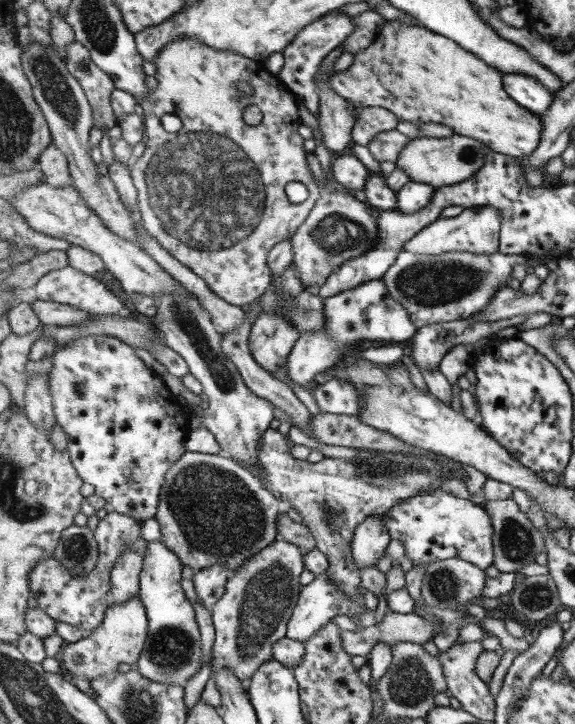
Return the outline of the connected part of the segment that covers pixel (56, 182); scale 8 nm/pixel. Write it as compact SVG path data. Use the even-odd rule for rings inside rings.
M51 143L41 155L37 167L44 174L45 181L55 188L73 186L69 169L69 158L57 145Z

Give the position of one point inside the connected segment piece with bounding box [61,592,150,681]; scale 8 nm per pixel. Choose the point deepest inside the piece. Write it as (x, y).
(117, 644)

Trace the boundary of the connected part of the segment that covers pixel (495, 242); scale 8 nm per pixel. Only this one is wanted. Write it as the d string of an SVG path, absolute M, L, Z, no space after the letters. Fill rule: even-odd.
M492 207L465 209L455 218L441 218L419 231L413 239L405 243L404 250L413 254L439 255L444 252L469 251L474 254L494 254L500 252L500 230L502 212Z

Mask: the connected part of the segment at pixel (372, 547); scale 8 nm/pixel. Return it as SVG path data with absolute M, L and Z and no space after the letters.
M375 514L356 528L353 551L355 564L360 568L360 572L368 566L377 564L383 556L386 556L392 536L384 520L384 515Z

